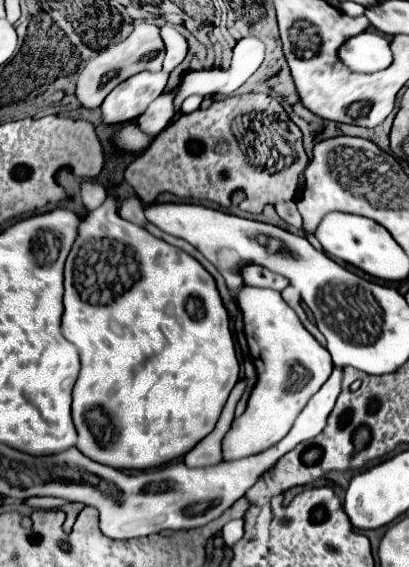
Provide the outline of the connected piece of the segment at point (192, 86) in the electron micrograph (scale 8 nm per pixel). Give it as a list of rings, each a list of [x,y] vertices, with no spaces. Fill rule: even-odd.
[[[250,37],[250,39],[240,39],[238,45],[234,47],[234,55],[232,55],[232,61],[230,61],[230,67],[212,67],[212,69],[200,69],[200,71],[188,71],[180,85],[174,89],[174,111],[176,113],[192,113],[200,107],[202,103],[202,97],[200,95],[232,95],[240,85],[244,85],[248,81],[248,77],[260,67],[264,59],[264,45],[262,41],[258,41],[256,37]],[[186,99],[186,101],[184,101]],[[182,101],[184,101],[184,107],[182,107]]]

